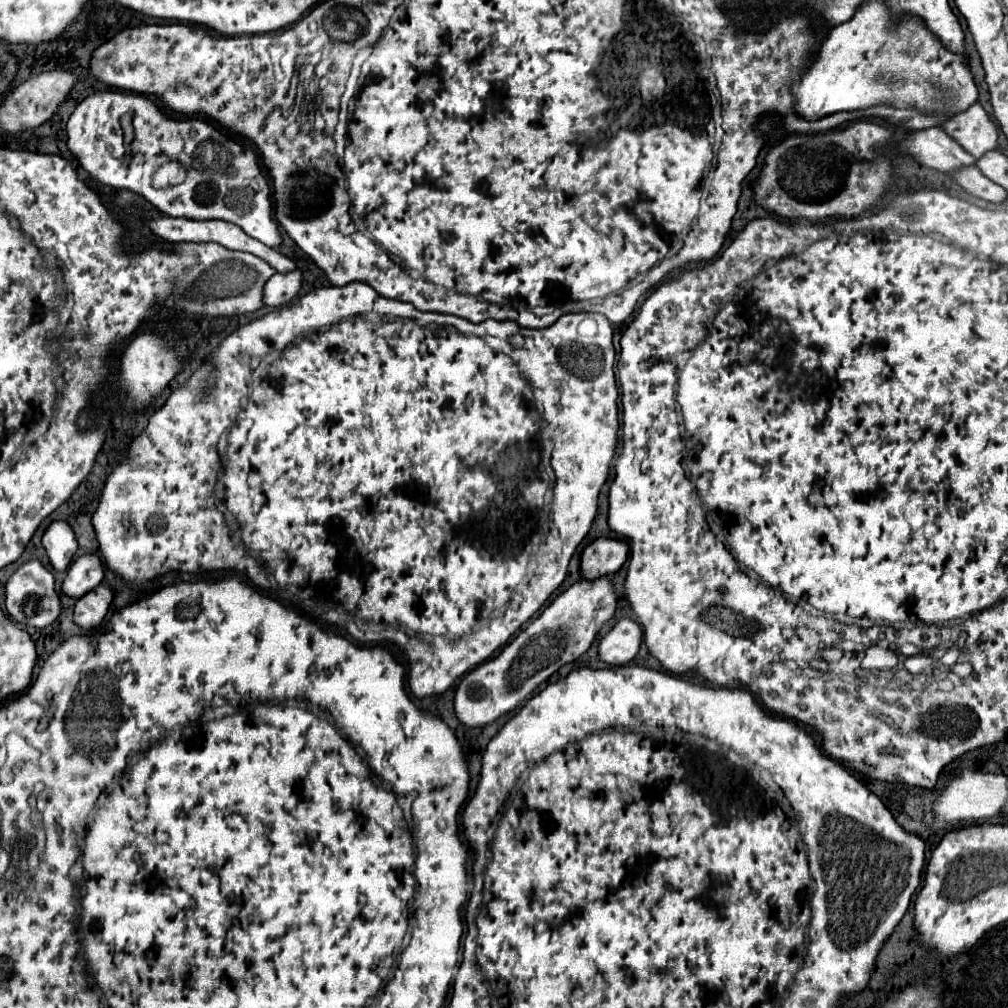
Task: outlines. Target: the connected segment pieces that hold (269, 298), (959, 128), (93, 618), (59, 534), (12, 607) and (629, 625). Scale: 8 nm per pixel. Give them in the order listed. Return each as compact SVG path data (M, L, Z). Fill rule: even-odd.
M296 268L288 274L274 274L264 288L264 304L278 308L288 304L302 288L302 272Z
M978 102L966 112L952 116L942 128L974 158L982 158L986 152L998 148L998 126Z
M106 582L98 584L90 592L86 592L82 598L78 598L74 608L74 622L84 630L96 628L104 620L112 604L112 598L114 598L114 590Z
M52 522L42 536L42 544L46 548L52 568L60 572L70 566L72 556L78 548L74 530L70 528L68 522Z
M30 560L22 564L10 576L6 584L6 610L16 622L34 628L46 628L60 616L62 602L60 602L60 592L56 588L56 578L48 568L42 566L40 560Z
M622 618L614 628L600 640L600 658L606 664L626 664L630 662L642 644L642 628L630 618Z

